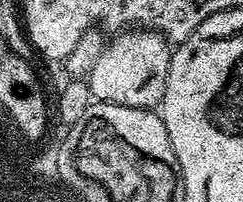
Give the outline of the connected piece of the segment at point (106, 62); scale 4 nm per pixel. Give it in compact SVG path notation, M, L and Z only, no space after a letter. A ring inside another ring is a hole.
M128 28L117 33L105 45L93 71L86 79L91 97L98 102L122 104L130 108L150 110L159 107L166 92L166 76L170 72L173 47L159 30Z

